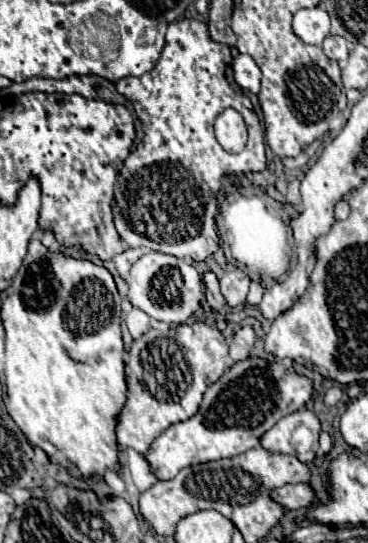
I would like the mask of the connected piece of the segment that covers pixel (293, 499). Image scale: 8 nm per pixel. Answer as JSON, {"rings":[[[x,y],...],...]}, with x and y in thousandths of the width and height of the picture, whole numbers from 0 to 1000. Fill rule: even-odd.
{"rings":[[[783,891],[766,895],[761,902],[750,902],[750,910],[739,910],[739,917],[750,917],[750,924],[810,939],[810,936],[842,936],[848,928],[864,924],[864,913],[853,906],[853,899],[842,891]]]}

